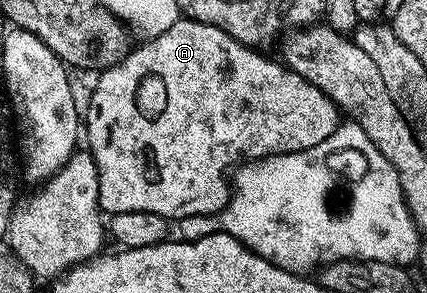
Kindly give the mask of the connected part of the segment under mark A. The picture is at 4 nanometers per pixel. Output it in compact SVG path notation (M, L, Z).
M180 17L172 27L165 29L165 33L143 42L147 43L141 44L140 47L138 44L128 51L123 60L98 76L99 84L91 91L87 111L85 107L85 143L87 139L86 146L99 170L99 210L108 216L117 213L157 213L168 221L178 221L194 215L218 215L226 209L228 201L231 200L233 187L229 182L229 172L236 165L252 159L264 159L270 155L313 149L313 145L321 145L325 137L339 130L341 112L324 91L305 81L305 77L301 77L282 62L274 63L273 60L266 59L262 50L239 43L217 25Z

